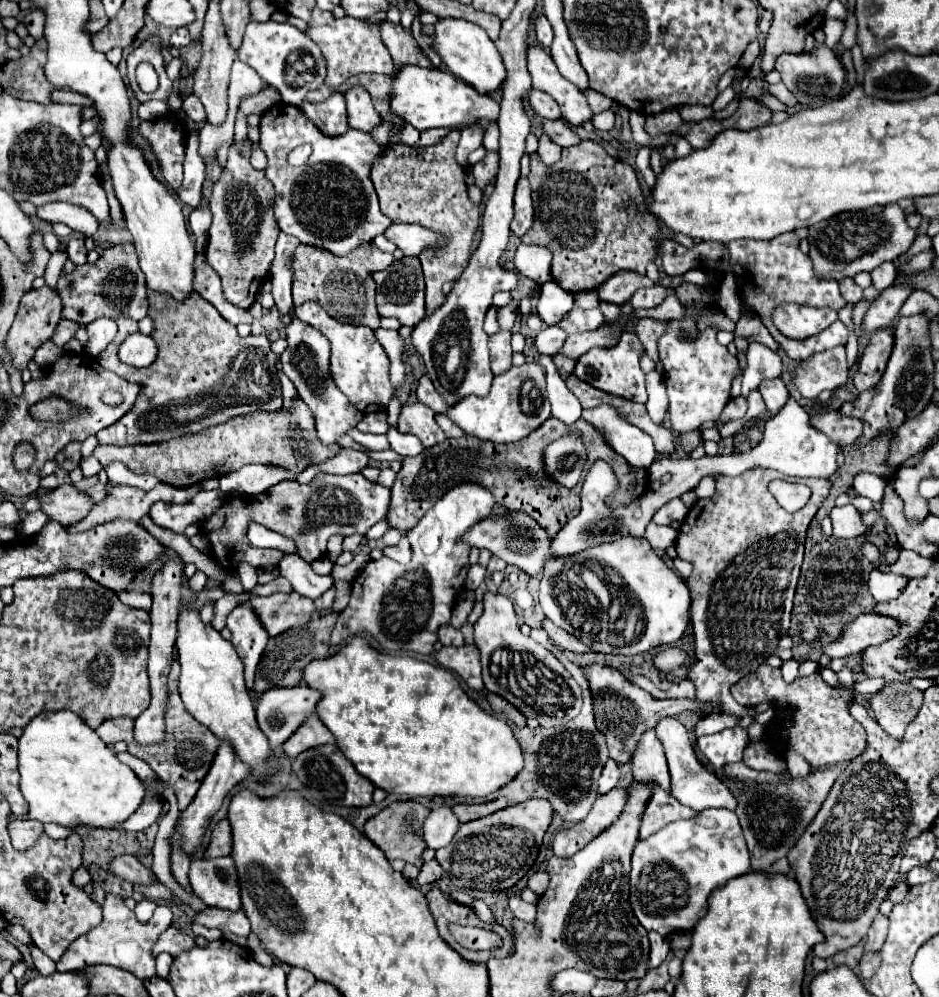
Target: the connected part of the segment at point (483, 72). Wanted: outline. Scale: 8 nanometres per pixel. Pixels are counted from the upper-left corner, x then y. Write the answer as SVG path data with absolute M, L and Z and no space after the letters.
M441 17L435 25L435 33L431 37L431 49L441 57L443 65L457 75L459 79L471 83L477 91L493 93L501 87L501 81L505 79L505 67L501 61L501 55L495 47L495 43L489 39L489 35L475 23L455 19L455 17Z

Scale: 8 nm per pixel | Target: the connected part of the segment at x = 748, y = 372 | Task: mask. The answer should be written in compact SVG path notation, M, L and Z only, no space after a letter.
M752 342L747 351L747 369L743 373L741 395L747 397L749 391L757 389L763 379L779 377L783 371L783 357L779 351L771 351L769 347Z

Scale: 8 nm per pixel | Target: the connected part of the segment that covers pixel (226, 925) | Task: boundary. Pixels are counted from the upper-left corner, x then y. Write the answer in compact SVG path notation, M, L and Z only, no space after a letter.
M209 907L209 913L195 913L193 923L215 927L221 931L231 931L235 935L247 937L249 935L249 919L245 911L223 911L219 907Z

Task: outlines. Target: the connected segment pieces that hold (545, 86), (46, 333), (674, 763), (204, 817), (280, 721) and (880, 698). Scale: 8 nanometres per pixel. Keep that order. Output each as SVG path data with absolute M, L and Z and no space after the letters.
M531 45L527 49L527 63L533 77L533 87L549 93L559 103L563 119L567 123L583 125L593 117L583 93L573 83L567 83L563 75L559 75L557 65L543 47Z
M43 285L41 289L31 289L23 295L23 299L19 303L19 311L15 315L15 321L13 321L13 325L9 329L9 335L7 335L7 349L13 357L15 367L25 369L29 359L33 357L35 349L41 343L51 339L55 327L61 321L61 311L63 311L63 303L61 303L61 295L59 295L57 289L51 289L51 287Z
M663 717L657 725L655 725L655 733L657 733L657 739L663 743L663 749L665 749L665 755L667 755L667 763L669 763L669 773L671 773L671 795L691 807L691 809L697 809L697 811L703 811L703 809L709 809L709 807L727 807L727 809L735 809L735 803L737 799L731 795L731 791L727 789L727 785L723 785L715 773L709 773L695 757L693 753L693 747L691 747L691 741L689 741L689 735L683 727L683 723L677 719L677 717Z
M221 741L219 747L217 747L217 751L215 751L215 759L213 759L213 763L211 763L211 769L209 769L209 773L205 775L205 779L203 779L203 783L201 783L201 787L199 787L195 799L193 799L191 805L183 811L181 819L177 821L177 829L183 833L183 849L185 849L189 855L191 855L191 851L199 845L199 841L201 841L201 837L203 837L207 825L209 825L209 819L219 811L219 807L221 807L225 795L227 795L243 777L247 777L247 771L249 771L247 765L235 755L235 749L231 747L231 743Z
M305 685L265 691L257 703L257 723L259 729L267 735L271 749L279 747L287 735L297 731L305 717L315 713L315 703L319 697L321 695L317 691Z
M891 683L871 697L871 709L877 723L895 739L903 737L907 725L923 705L923 691L907 683Z

